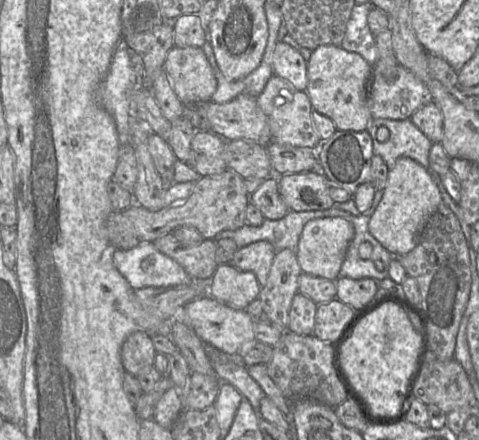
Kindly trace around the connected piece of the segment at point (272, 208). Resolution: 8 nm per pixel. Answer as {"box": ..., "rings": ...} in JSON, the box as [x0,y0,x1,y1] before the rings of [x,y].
{"box":[250,175,289,220],"rings":[[[271,175],[250,195],[252,202],[263,214],[265,219],[278,220],[289,211],[279,192],[277,176]]]}

